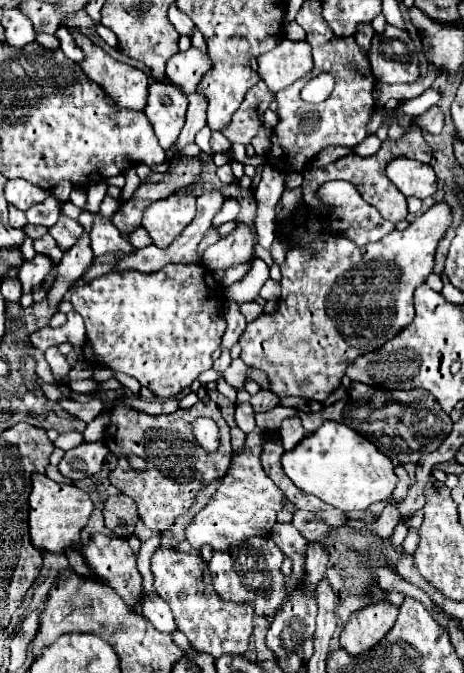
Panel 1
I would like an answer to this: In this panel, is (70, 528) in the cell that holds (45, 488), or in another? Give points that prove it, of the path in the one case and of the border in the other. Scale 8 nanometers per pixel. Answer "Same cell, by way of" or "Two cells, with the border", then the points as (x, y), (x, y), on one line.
Same cell, by way of (57, 531)

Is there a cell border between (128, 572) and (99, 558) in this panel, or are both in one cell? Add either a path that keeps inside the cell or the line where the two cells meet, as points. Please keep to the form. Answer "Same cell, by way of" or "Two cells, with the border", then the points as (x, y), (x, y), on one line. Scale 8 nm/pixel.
Same cell, by way of (107, 560)

